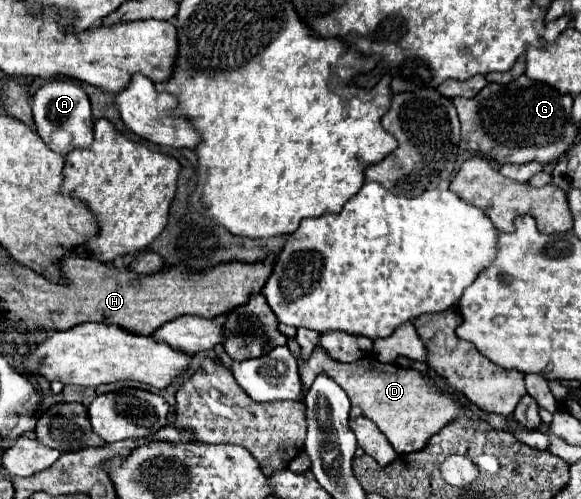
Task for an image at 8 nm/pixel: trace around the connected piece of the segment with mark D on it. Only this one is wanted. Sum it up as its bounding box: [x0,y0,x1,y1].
[288,338,458,454]

